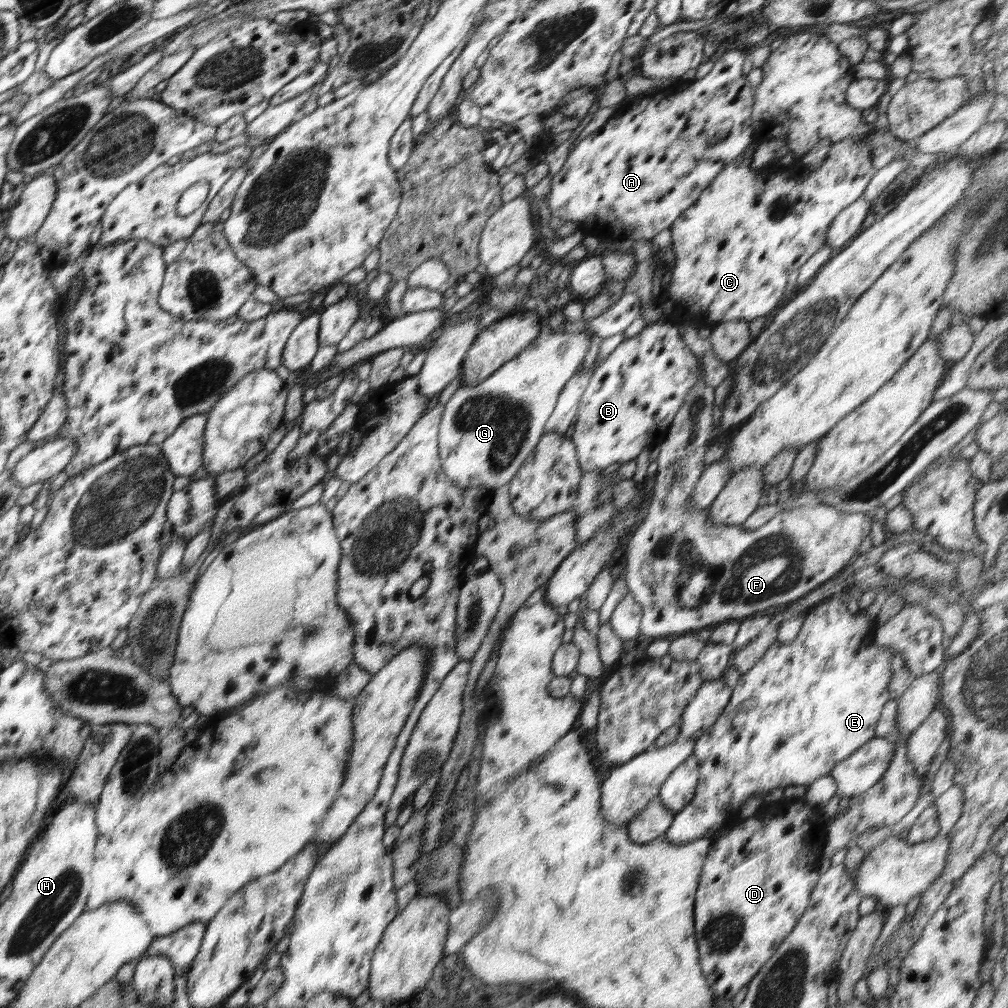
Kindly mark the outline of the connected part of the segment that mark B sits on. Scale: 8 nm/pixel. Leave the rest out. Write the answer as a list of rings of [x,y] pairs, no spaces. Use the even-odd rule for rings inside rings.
[[[663,320],[644,327],[634,337],[624,339],[601,360],[581,396],[571,434],[581,469],[602,470],[615,462],[627,463],[635,460],[646,446],[660,445],[664,442],[670,423],[684,404],[691,388],[699,381],[699,353],[697,349],[684,344],[679,327]]]

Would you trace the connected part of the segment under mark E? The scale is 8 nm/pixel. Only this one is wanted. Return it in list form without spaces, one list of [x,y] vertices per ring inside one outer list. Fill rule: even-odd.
[[[830,597],[824,599],[817,605],[814,612],[810,612],[799,626],[802,628],[798,632],[798,636],[790,642],[790,644],[776,643],[754,663],[754,666],[739,676],[739,679],[734,687],[730,701],[724,711],[716,719],[716,722],[709,728],[709,731],[697,738],[693,748],[693,755],[698,759],[699,764],[699,779],[698,786],[694,798],[683,808],[682,811],[675,813],[672,824],[663,834],[663,838],[667,843],[690,843],[701,838],[712,837],[714,833],[724,826],[729,826],[736,823],[740,818],[741,807],[745,804],[750,796],[767,795],[774,788],[783,788],[792,785],[809,785],[818,777],[828,775],[834,768],[836,763],[850,756],[852,752],[858,750],[863,744],[866,744],[871,738],[875,737],[875,728],[884,705],[888,703],[892,697],[889,695],[889,684],[891,681],[891,654],[889,650],[882,646],[877,646],[874,641],[874,634],[880,627],[878,620],[874,617],[868,617],[863,613],[850,614],[848,608],[840,597]]]

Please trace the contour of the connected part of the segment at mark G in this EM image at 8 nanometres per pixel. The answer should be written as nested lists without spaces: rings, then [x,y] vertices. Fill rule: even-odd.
[[[542,326],[540,334],[518,356],[502,364],[480,384],[459,387],[445,404],[439,424],[438,448],[445,475],[458,486],[488,488],[493,493],[509,483],[521,464],[536,448],[542,435],[547,432],[546,421],[552,414],[562,387],[582,369],[582,362],[591,346],[589,330],[581,332],[552,332]]]

